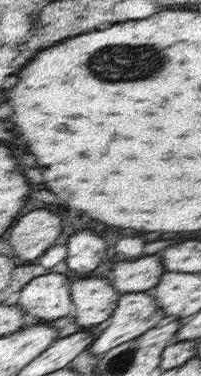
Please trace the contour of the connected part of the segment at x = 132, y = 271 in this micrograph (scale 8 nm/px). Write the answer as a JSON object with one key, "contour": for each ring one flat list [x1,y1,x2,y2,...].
{"contour":[[159,256,139,258,135,262,117,262,111,268,112,284,121,292,145,292,159,284,163,272,165,268]]}

